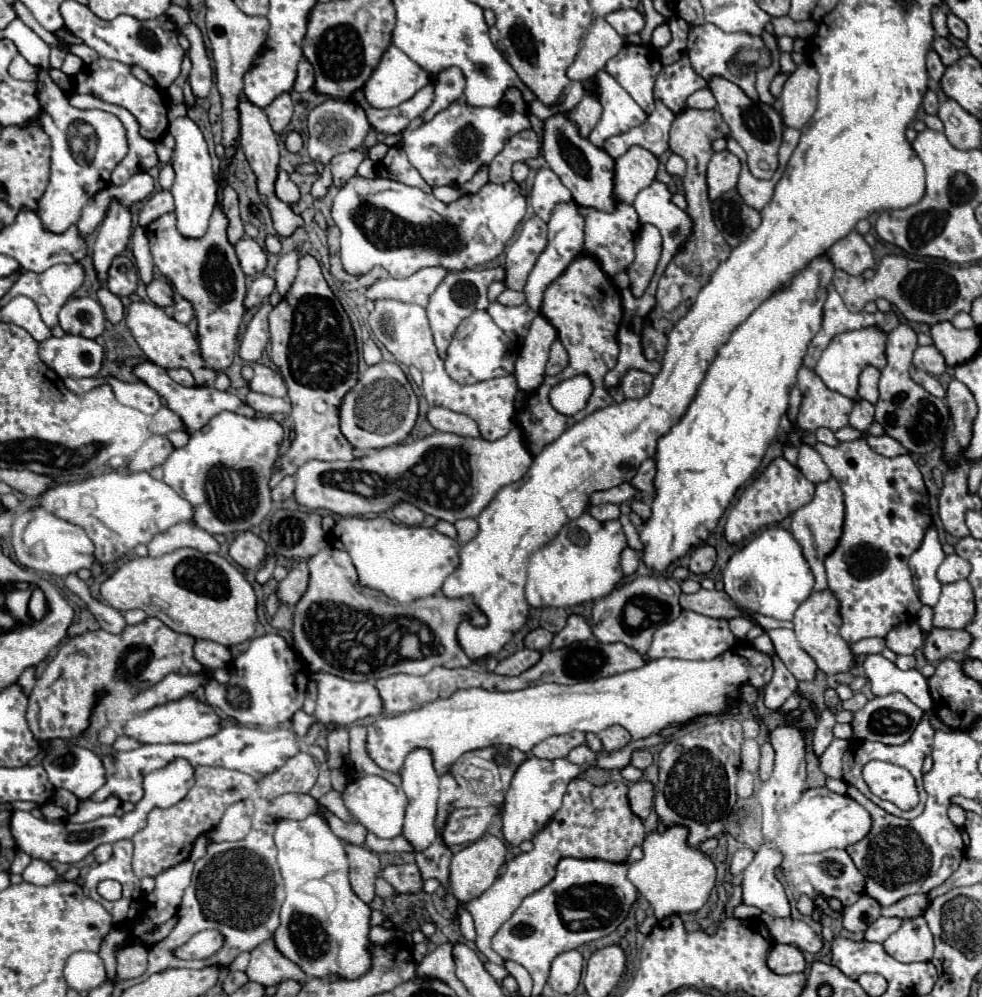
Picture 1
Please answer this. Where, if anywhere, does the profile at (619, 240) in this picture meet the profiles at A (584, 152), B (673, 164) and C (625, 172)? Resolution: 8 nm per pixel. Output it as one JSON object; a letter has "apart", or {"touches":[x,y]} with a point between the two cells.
{"A":{"touches":[598,209]},"B":"apart","C":{"touches":[623,202]}}

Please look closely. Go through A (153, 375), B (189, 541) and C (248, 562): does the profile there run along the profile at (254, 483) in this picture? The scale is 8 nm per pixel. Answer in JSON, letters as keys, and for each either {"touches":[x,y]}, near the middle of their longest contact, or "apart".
{"A":{"touches":[223,411]},"B":{"touches":[200,527]},"C":{"touches":[243,531]}}

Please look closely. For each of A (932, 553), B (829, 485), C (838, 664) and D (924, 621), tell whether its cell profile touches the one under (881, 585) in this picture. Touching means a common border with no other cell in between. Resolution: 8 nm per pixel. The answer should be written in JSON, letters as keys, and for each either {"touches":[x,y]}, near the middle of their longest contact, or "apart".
{"A":{"touches":[910,568]},"B":{"touches":[841,529]},"C":{"touches":[839,616]},"D":{"touches":[918,612]}}

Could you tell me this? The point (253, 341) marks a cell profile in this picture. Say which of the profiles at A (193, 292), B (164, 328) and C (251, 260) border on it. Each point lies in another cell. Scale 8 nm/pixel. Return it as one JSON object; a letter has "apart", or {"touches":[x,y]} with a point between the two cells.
{"A":{"touches":[236,345]},"B":"apart","C":"apart"}

